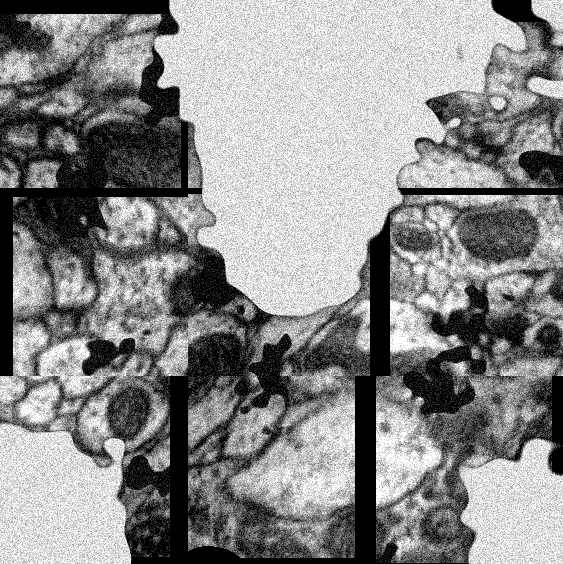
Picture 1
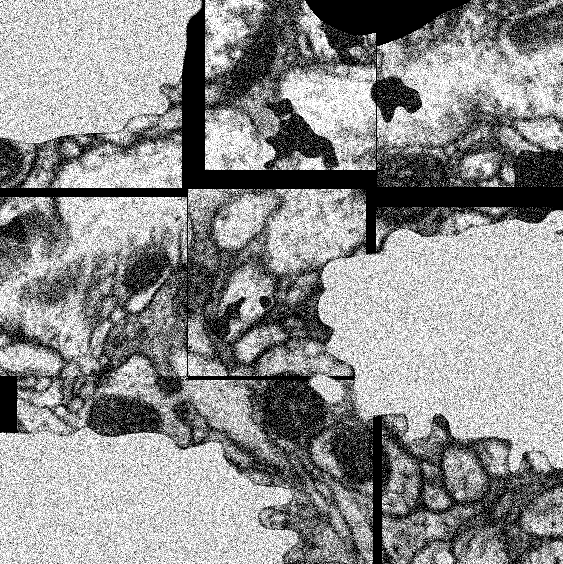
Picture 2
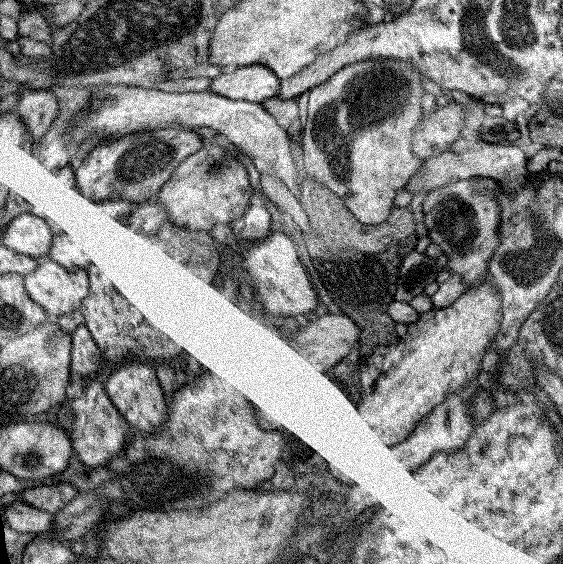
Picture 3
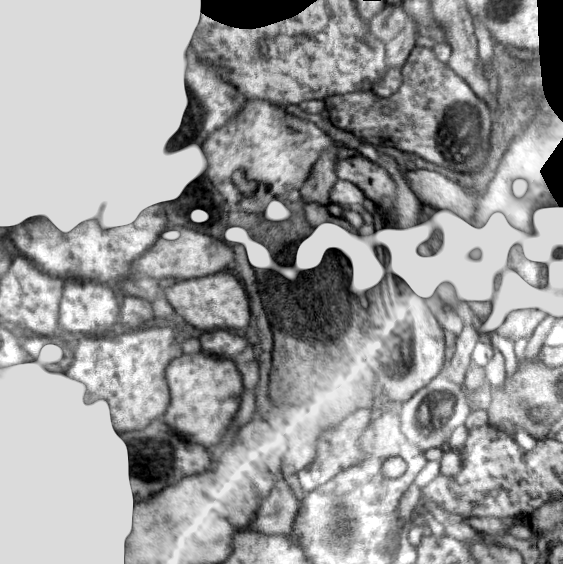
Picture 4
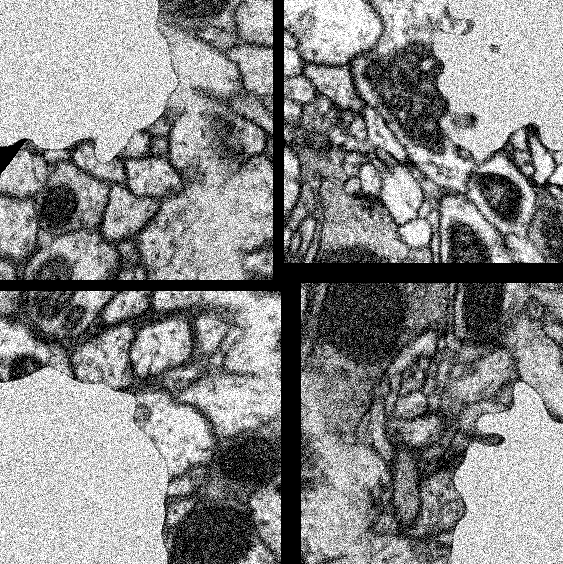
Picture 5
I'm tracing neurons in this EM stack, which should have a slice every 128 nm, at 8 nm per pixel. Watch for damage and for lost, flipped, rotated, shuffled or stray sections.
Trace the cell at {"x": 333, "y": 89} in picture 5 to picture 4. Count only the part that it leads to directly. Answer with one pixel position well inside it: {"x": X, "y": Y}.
{"x": 275, "y": 515}

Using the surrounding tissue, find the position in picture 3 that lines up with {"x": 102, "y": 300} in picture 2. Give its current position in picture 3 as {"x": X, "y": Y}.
{"x": 449, "y": 234}

